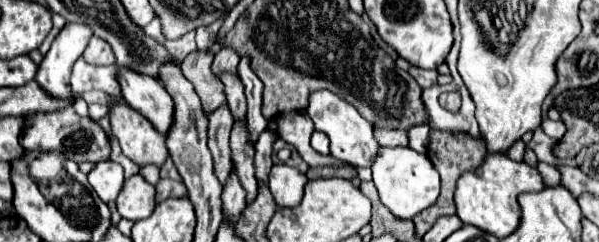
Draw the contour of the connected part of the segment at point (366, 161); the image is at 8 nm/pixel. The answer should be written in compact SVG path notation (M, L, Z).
M321 89L309 93L309 105L305 111L315 123L315 129L323 131L331 139L331 155L335 159L347 161L349 165L357 165L357 167L371 167L371 161L379 145L373 139L371 123L365 117L361 117L361 113L351 103L345 103L345 99L341 99L339 95Z

